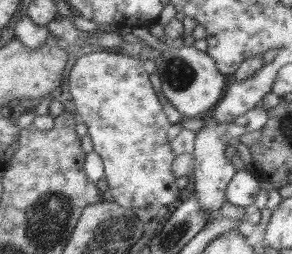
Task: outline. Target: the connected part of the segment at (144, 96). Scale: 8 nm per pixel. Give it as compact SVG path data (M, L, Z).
M100 49L86 50L70 70L69 86L77 121L88 127L87 134L93 142L94 152L102 158L104 176L108 182L107 191L112 194L114 203L127 209L137 209L148 205L173 207L184 197L176 185L176 175L172 171L172 162L176 158L170 141L168 129L171 124L164 114L164 107L150 82L150 74L144 69L137 54L110 54Z

